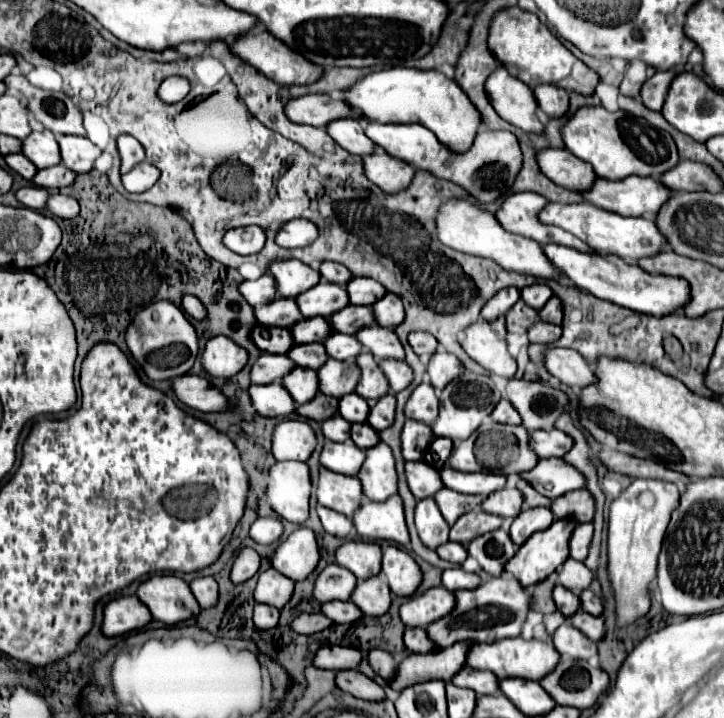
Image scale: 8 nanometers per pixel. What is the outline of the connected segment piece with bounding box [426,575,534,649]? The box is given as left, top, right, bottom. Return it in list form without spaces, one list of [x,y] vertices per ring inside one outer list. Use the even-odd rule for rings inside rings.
[[[512,575],[492,577],[490,581],[484,581],[476,589],[458,591],[454,595],[458,599],[456,609],[426,629],[430,639],[442,649],[458,641],[494,643],[498,639],[518,637],[522,633],[522,625],[526,623],[528,613],[532,611],[532,603],[534,603],[534,597],[528,595],[528,591]]]

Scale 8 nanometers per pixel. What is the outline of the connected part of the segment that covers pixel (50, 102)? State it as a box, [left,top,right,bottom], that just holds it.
[4,75,86,135]

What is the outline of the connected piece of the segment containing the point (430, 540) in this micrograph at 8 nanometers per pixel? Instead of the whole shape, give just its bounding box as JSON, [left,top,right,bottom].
[416,497,450,549]

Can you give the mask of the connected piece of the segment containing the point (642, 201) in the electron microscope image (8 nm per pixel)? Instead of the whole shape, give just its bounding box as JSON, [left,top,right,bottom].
[582,177,672,217]

